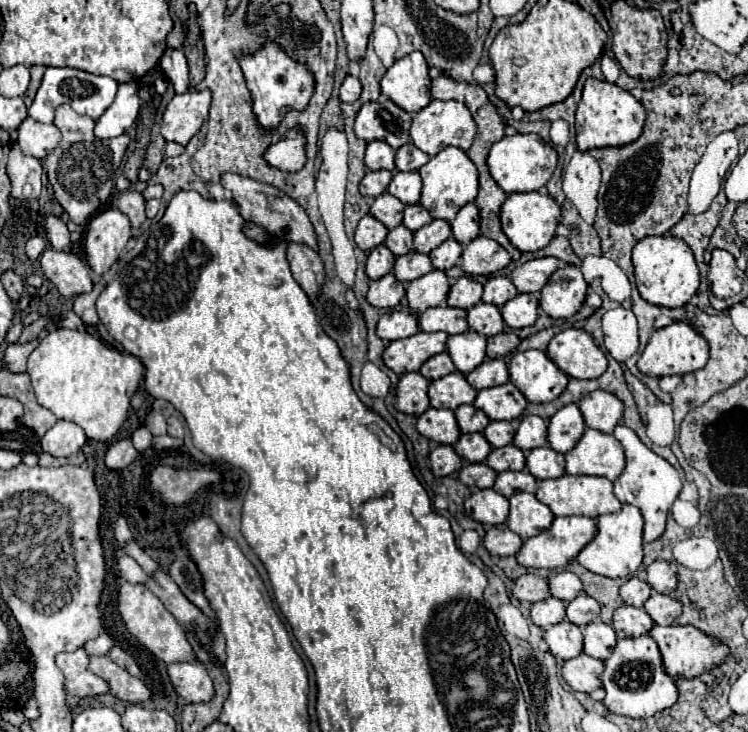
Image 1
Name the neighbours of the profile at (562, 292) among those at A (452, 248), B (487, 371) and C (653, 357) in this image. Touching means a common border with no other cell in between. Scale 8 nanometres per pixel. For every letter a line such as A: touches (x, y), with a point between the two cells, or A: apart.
A: apart
B: apart
C: apart

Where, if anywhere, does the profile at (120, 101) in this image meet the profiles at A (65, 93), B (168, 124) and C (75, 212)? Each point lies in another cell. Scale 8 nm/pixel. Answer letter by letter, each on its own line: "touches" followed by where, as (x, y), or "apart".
A: touches (110, 104)
B: apart
C: touches (106, 138)

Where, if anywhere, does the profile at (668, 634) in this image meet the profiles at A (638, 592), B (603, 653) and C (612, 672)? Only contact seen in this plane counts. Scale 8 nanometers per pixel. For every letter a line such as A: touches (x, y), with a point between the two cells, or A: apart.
A: apart
B: apart
C: touches (660, 657)

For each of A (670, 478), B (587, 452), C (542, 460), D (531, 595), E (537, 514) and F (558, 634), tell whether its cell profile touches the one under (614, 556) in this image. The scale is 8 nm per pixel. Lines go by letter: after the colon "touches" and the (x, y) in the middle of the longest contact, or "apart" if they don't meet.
A: touches (642, 517)
B: apart
C: apart
D: apart
E: apart
F: apart

